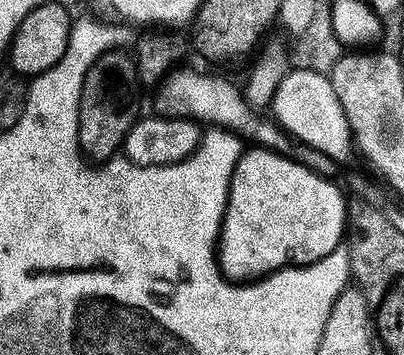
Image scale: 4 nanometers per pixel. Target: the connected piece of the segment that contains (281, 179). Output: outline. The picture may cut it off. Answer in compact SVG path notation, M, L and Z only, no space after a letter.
M257 149L261 151L246 150L241 160L233 166L233 180L229 182L229 201L225 204L225 217L221 221L219 232L219 270L230 281L256 281L264 276L271 275L283 267L304 267L306 263L317 263L323 257L327 257L342 242L347 231L347 199L341 196L341 191L329 179L316 175L309 167L288 159L285 155L276 155L269 149Z

